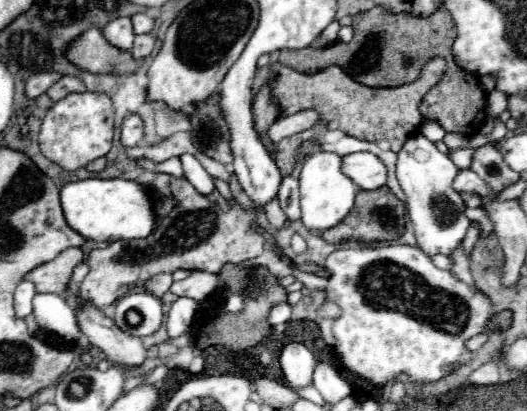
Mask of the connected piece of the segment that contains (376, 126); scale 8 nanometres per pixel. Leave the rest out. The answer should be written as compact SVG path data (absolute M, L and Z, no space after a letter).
M435 57L427 61L423 71L413 83L393 87L393 89L373 89L361 83L355 83L347 73L343 73L337 65L331 65L319 73L307 75L293 71L281 63L271 65L269 73L269 83L271 83L271 93L275 103L279 105L281 115L291 115L303 109L315 109L321 115L321 121L329 129L341 129L347 135L367 139L367 141L381 141L387 139L397 153L407 137L411 133L417 133L421 125L421 113L419 113L419 103L423 95L437 85L443 75L447 73L447 61L443 57Z

